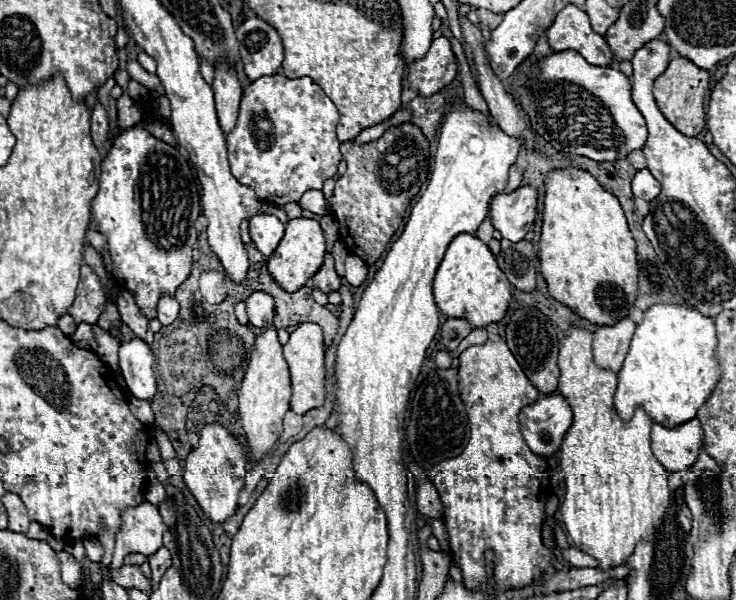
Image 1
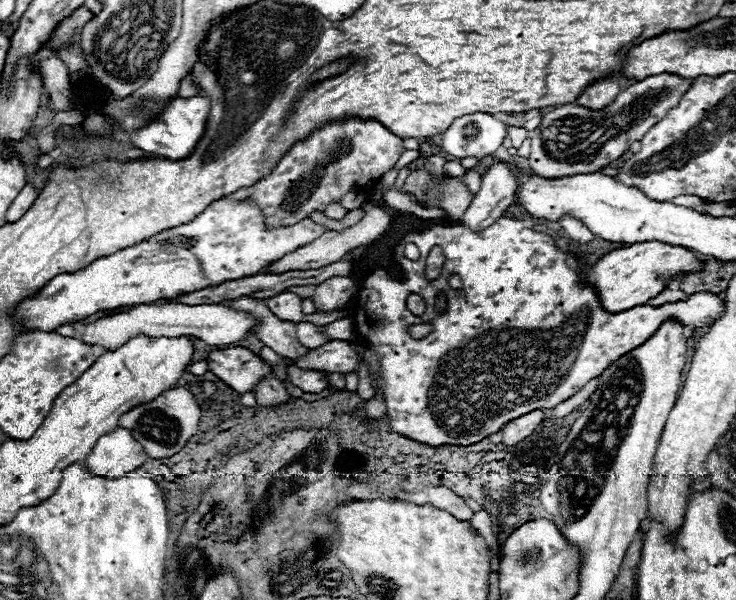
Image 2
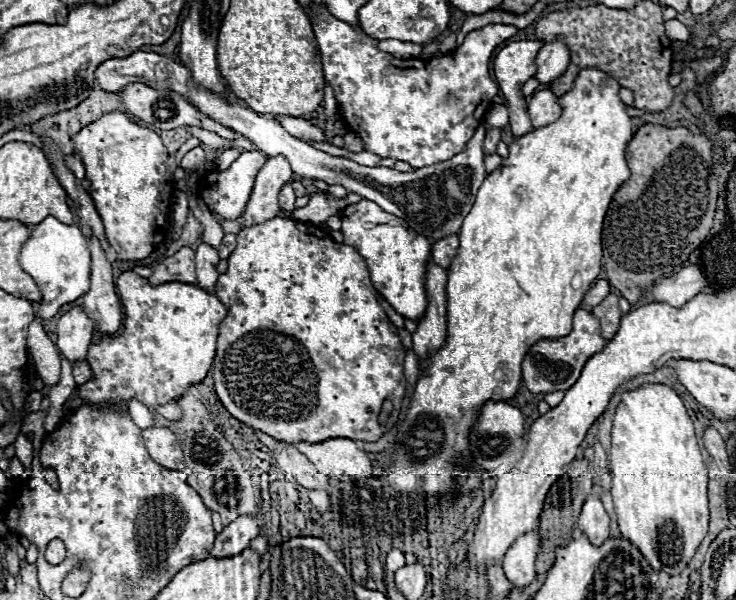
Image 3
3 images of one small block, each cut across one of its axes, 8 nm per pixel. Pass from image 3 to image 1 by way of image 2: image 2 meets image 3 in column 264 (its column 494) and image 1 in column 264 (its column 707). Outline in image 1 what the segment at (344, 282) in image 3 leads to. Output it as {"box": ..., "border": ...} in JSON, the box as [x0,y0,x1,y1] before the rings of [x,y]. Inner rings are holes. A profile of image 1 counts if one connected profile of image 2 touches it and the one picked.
{"box":[246,292,276,326],"border":[[[252,292],[246,300],[246,310],[252,326],[270,326],[276,314],[276,304],[266,292]]]}

